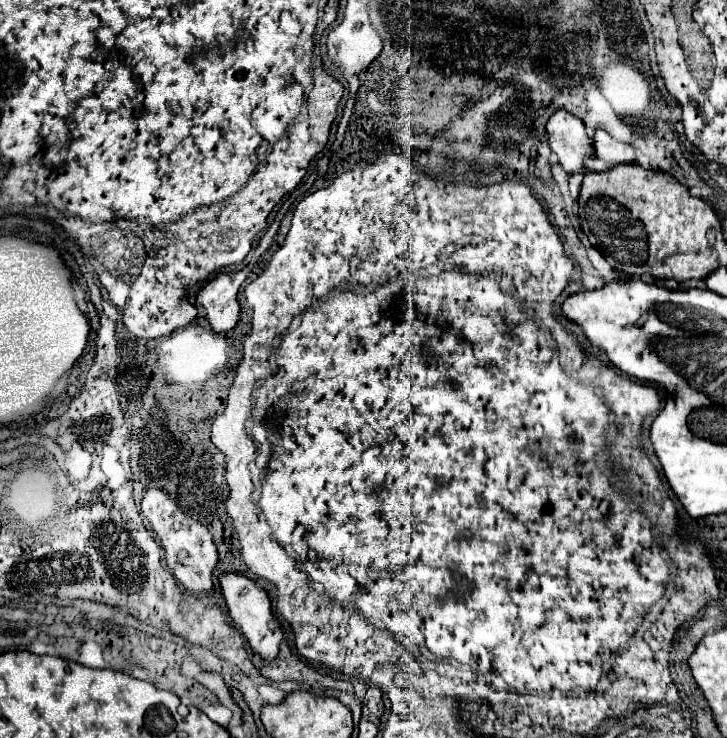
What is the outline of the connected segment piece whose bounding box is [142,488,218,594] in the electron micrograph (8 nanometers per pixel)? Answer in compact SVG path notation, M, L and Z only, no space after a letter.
M150 488L142 498L142 514L154 534L158 534L158 540L166 554L166 564L174 578L184 586L184 590L192 594L210 592L214 586L214 570L218 564L218 550L212 542L212 534L208 528L204 528L194 518L186 516L174 500L168 498L168 494L160 488Z

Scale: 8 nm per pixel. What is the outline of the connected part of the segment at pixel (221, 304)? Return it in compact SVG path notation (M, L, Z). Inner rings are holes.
M246 272L219 273L198 292L198 304L206 308L206 318L214 332L228 332L238 324L240 304L236 300Z

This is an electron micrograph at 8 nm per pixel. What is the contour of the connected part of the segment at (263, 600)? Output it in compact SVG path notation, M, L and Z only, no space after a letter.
M240 574L220 576L220 586L222 586L222 596L226 600L228 614L232 618L232 626L242 632L242 636L246 638L246 642L250 644L254 654L258 654L266 662L276 660L276 656L280 652L280 644L284 640L284 630L270 610L268 594L256 582L252 582L246 576L240 576Z

